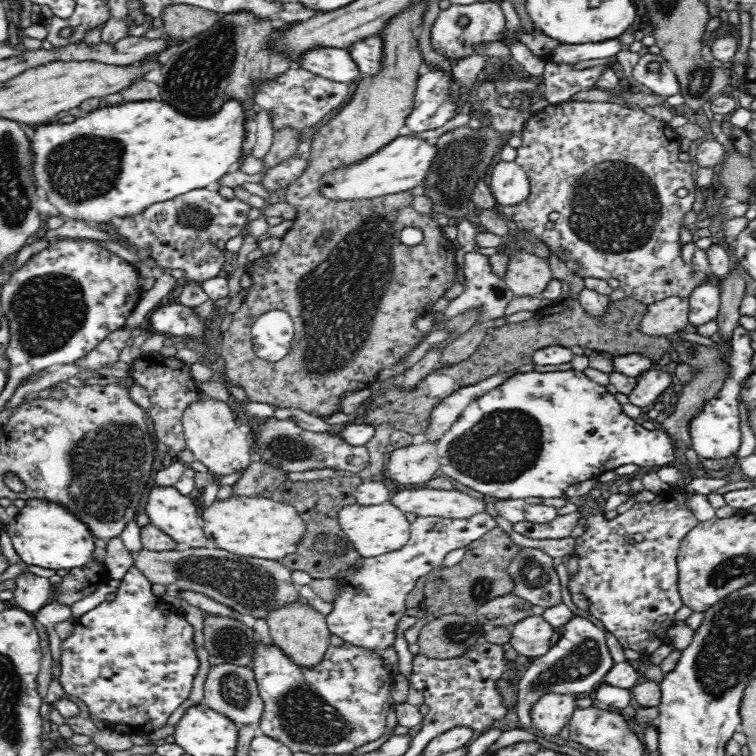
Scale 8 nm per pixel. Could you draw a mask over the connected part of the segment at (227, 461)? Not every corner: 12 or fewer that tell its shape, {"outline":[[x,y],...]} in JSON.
{"outline":[[200,397],[181,418],[187,448],[223,477],[250,464],[226,401]]}

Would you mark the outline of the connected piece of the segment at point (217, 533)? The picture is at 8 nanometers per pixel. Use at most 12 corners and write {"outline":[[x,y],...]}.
{"outline":[[269,495],[215,499],[202,512],[214,548],[278,561],[305,531]]}

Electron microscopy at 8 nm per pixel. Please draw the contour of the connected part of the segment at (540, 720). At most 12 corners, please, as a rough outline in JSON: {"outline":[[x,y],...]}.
{"outline":[[547,692],[530,707],[531,724],[556,734],[576,710],[574,693]]}

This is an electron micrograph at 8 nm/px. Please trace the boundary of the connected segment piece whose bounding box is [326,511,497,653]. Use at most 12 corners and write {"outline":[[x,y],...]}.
{"outline":[[418,516],[408,542],[332,580],[330,632],[393,646],[420,576],[496,526]]}

